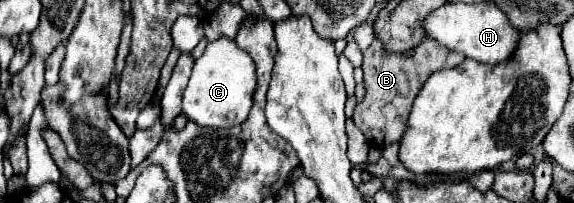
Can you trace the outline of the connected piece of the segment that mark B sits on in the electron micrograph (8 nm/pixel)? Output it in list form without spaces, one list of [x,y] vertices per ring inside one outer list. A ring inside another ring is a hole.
[[[374,39],[372,45],[364,51],[364,99],[354,109],[354,123],[364,133],[364,137],[374,147],[386,147],[394,141],[400,141],[400,137],[406,131],[406,121],[410,115],[410,107],[414,97],[418,95],[424,81],[438,69],[454,68],[465,59],[461,53],[450,53],[448,49],[442,49],[436,41],[422,41],[416,49],[406,53],[386,53],[380,39]]]

